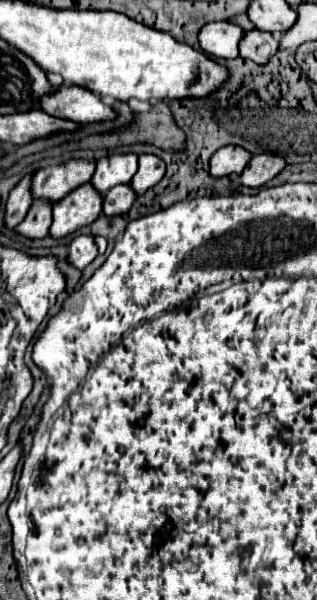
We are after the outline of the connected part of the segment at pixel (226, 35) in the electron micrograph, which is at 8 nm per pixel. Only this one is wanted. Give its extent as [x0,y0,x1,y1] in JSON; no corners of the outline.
[200,21,246,59]

